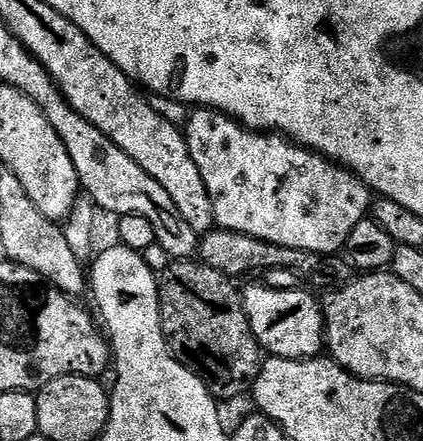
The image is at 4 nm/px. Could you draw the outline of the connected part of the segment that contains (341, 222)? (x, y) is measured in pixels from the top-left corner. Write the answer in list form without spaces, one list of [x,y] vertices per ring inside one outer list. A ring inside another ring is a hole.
[[[212,109],[194,110],[188,116],[183,126],[183,132],[185,132],[184,150],[189,151],[191,161],[195,161],[195,165],[199,165],[199,174],[203,177],[203,185],[207,185],[207,194],[213,202],[213,222],[217,227],[228,231],[238,231],[247,237],[255,237],[259,241],[287,245],[287,249],[303,249],[320,255],[335,255],[344,248],[347,237],[351,237],[351,229],[355,229],[355,225],[359,225],[359,221],[363,221],[370,214],[371,192],[358,175],[353,174],[349,168],[342,167],[340,163],[334,163],[332,159],[326,159],[324,155],[318,155],[316,151],[310,151],[308,147],[303,147],[300,143],[295,143],[280,133],[254,131],[253,128],[246,127],[244,123],[238,123],[236,119],[224,115],[222,111]]]

